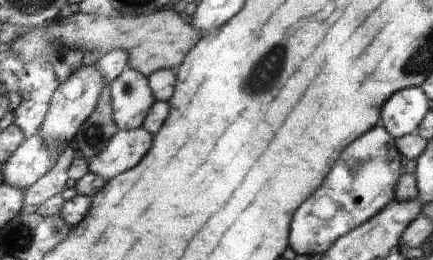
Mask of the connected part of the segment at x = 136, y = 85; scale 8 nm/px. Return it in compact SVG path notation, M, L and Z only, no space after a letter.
M126 66L110 85L112 112L118 129L143 127L156 104L148 77Z

